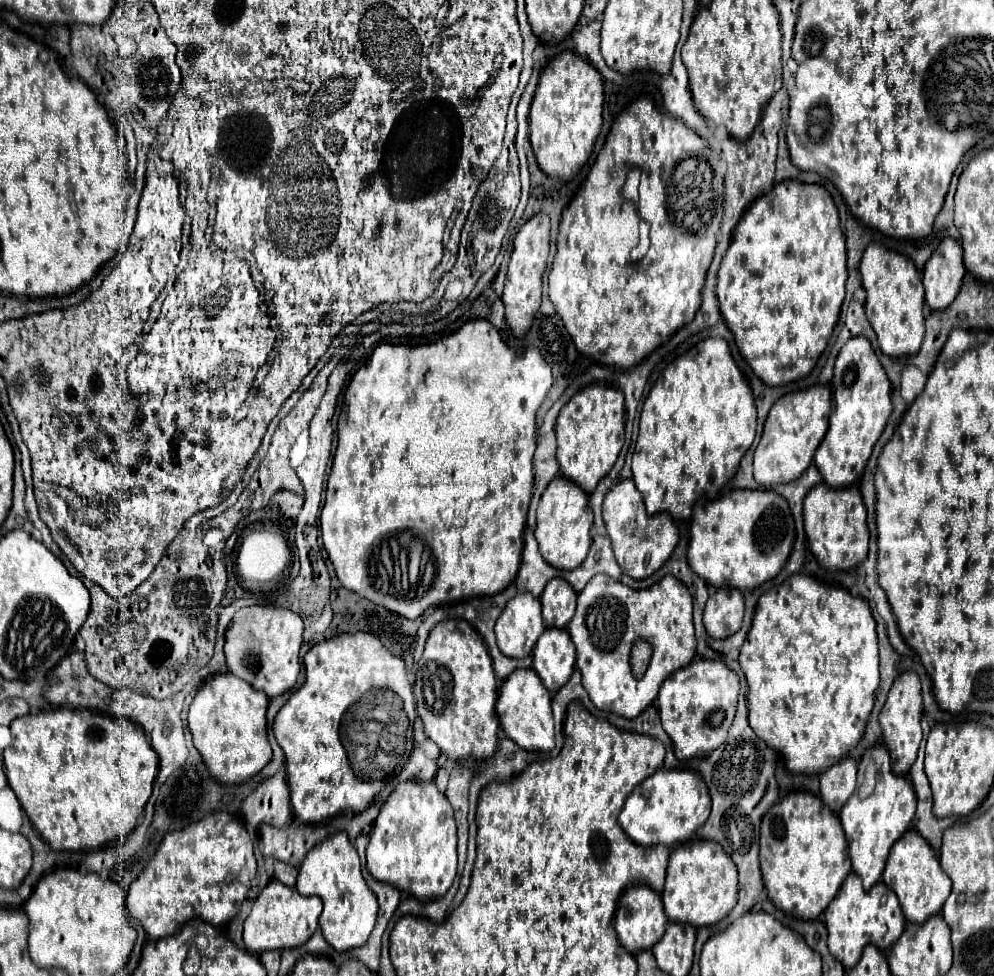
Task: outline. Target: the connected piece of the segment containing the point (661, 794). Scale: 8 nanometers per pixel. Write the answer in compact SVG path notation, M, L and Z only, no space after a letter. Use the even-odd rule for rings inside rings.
M659 769L655 771L645 783L639 783L629 795L619 823L623 831L637 843L637 845L667 845L687 841L691 835L707 821L711 811L711 797L707 791L705 781L695 771L669 771Z

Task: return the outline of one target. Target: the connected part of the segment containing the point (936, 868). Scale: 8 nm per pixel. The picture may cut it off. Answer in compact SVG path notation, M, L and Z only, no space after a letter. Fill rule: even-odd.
M913 827L907 829L901 835L901 839L897 839L897 843L891 847L889 859L883 871L883 881L895 891L901 903L903 915L909 923L923 923L925 919L929 919L929 915L939 913L951 891L949 875L945 875L945 871L941 869L939 859L935 857L935 851Z

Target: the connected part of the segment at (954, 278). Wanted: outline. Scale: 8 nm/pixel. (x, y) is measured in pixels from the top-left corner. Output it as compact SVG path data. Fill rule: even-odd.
M943 239L937 251L923 267L925 303L931 309L945 309L951 305L965 277L963 249L955 239Z

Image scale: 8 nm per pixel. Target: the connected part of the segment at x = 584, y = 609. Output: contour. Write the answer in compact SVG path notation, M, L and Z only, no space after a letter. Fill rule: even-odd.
M595 575L589 581L589 587L579 593L577 597L577 611L573 619L567 625L567 631L577 647L577 669L583 675L585 689L597 709L605 709L611 713L617 713L621 717L633 719L641 711L645 711L657 697L659 685L665 679L665 675L687 667L695 655L695 629L693 629L693 599L689 589L675 579L673 575L665 575L659 583L651 585L649 589L635 591L609 575ZM635 641L647 641L651 645L651 659L647 665L647 671L641 679L633 675L631 669L631 649Z

